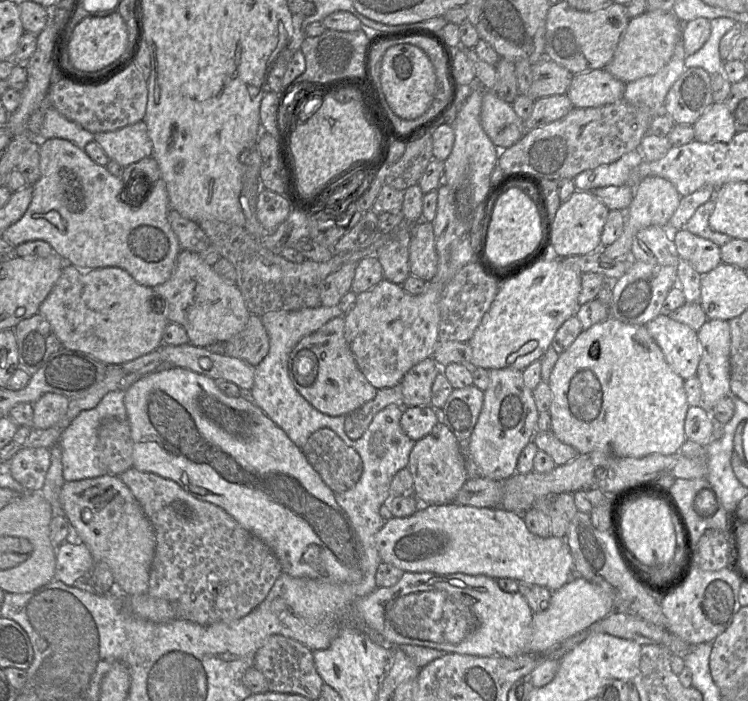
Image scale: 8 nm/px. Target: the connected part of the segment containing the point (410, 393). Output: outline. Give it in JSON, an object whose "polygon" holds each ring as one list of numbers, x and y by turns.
{"polygon":[[432,357,414,365,401,379,403,407,430,405,432,385,441,367]]}

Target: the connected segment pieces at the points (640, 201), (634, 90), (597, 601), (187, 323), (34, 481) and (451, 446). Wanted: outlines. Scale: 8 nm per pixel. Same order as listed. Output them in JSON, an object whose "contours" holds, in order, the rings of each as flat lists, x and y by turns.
{"contours":[[[648,176,635,187,633,200,626,210,626,222,622,235,611,245,600,247,611,259,630,258,633,238,646,227,655,225,667,227,668,222,679,206,682,196,669,180,659,176]],[[682,39,670,61,656,74,626,83,623,99,633,105,645,105,654,116,664,112,666,96,686,69,686,53]],[[574,576,561,588,552,591,546,610,533,614,531,639,524,654,540,653,587,629,613,611,614,602,611,593,606,593,580,576]],[[188,250,180,251,171,277,153,290,155,295,167,301,167,320,181,325,186,330,189,343,198,347,209,347,230,340,244,329,251,314,237,285,224,281,198,253]],[[22,447,9,461,12,477,27,492,39,493,51,464,50,449]],[[437,423,428,435,415,442,407,468,413,478,413,494,421,506,453,503,467,480,460,443,443,423]]]}

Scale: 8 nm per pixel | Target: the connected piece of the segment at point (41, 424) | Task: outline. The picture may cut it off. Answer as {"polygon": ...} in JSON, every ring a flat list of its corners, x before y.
{"polygon":[[46,393,33,403,32,429,48,429,55,426,66,414,70,399,62,394]]}

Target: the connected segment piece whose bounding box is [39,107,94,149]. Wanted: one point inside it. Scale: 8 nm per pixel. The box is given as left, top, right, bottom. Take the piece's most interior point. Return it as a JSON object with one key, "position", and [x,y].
{"position":[55,125]}

